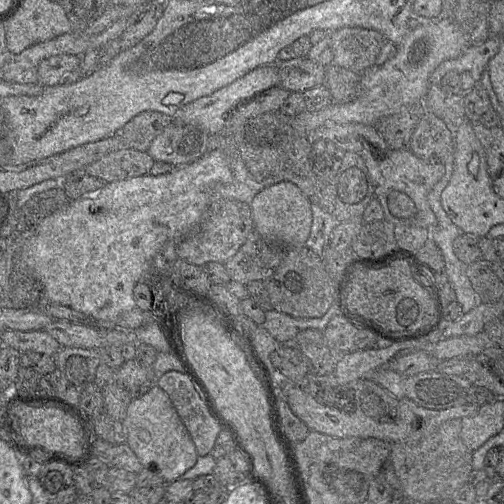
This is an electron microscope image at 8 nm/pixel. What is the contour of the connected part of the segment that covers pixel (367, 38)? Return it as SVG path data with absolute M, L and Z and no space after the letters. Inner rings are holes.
M345 27L331 35L333 64L356 73L375 65L386 37L377 30Z

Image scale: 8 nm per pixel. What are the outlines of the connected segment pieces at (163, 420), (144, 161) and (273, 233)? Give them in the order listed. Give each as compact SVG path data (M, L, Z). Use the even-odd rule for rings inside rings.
M156 383L144 395L131 400L122 423L126 430L126 443L144 468L154 470L166 483L180 479L195 465L198 459L195 444L171 399Z
M122 148L87 165L84 167L84 172L102 179L105 183L110 183L146 175L154 162L147 152Z
M281 181L264 187L252 200L253 228L268 243L282 247L302 247L309 237L312 226L312 208L309 199L298 186Z

